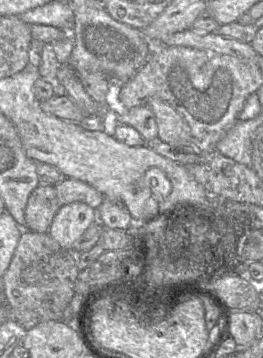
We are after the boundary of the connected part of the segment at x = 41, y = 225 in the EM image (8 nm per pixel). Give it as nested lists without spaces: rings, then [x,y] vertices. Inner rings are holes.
[[[54,185],[37,186],[28,197],[24,230],[48,233],[53,218],[61,206]]]

